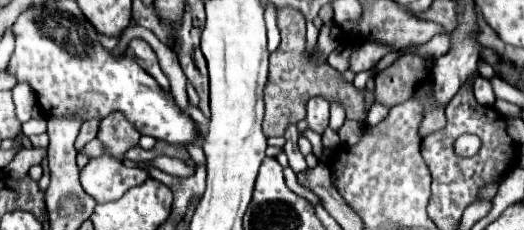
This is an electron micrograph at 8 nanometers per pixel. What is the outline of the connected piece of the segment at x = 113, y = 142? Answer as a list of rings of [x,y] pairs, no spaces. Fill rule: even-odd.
[[[112,113],[100,123],[98,139],[104,145],[104,155],[122,159],[128,149],[138,145],[140,133],[122,117],[122,113]]]

